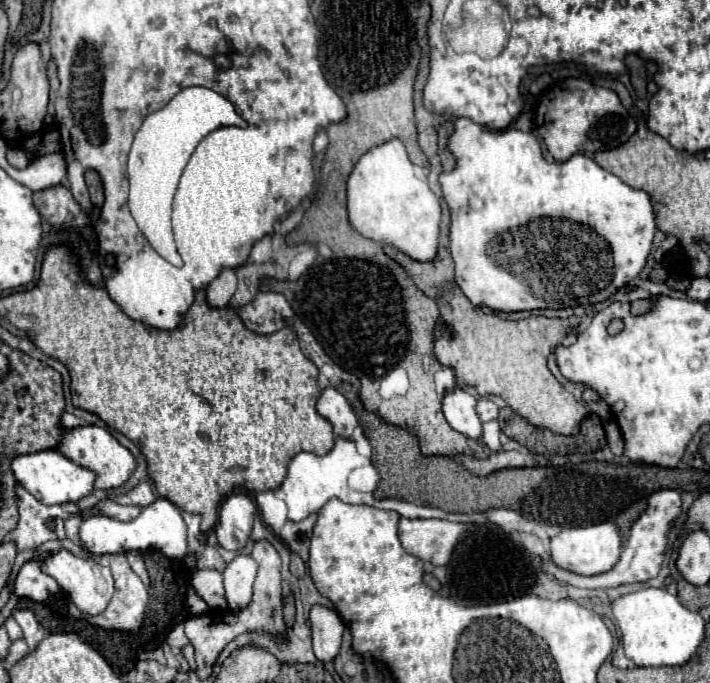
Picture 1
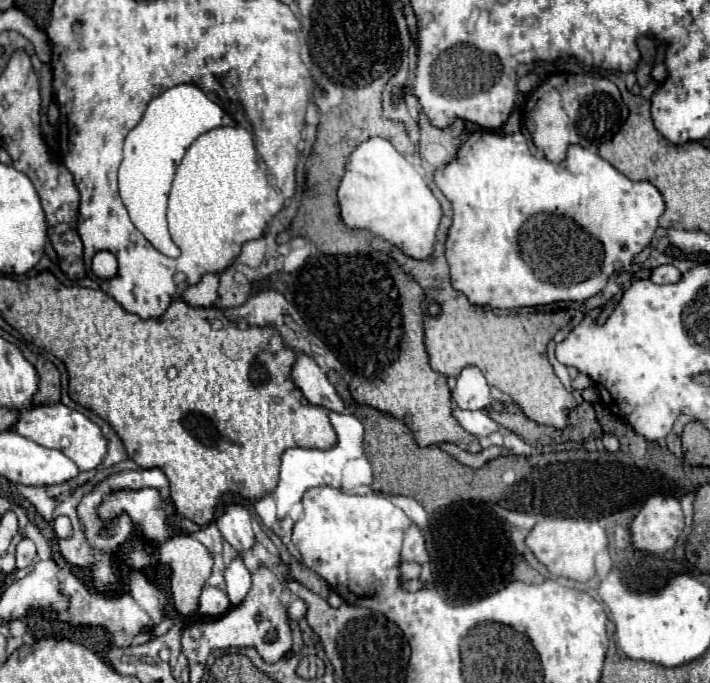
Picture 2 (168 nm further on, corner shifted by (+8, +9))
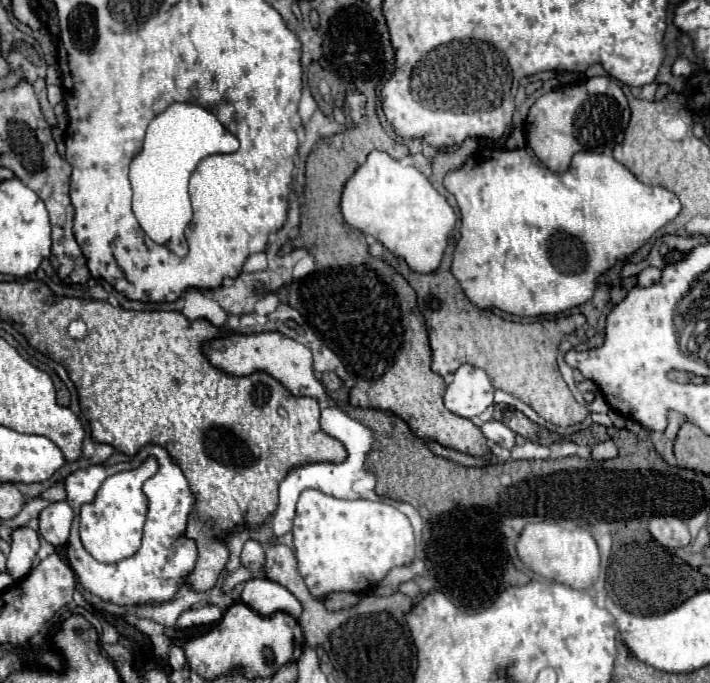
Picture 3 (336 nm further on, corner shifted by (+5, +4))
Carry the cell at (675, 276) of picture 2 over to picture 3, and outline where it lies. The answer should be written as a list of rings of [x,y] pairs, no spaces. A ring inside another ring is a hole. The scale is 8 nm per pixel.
[[[647,267],[637,275],[637,287],[649,287],[661,279],[661,269]]]

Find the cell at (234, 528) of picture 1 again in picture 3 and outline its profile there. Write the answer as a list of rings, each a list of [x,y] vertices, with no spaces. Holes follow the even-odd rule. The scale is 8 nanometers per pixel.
[[[247,541],[245,547],[243,547],[243,553],[241,553],[241,563],[243,567],[251,569],[251,571],[259,571],[263,569],[265,565],[265,551],[263,547],[257,543],[257,541]]]

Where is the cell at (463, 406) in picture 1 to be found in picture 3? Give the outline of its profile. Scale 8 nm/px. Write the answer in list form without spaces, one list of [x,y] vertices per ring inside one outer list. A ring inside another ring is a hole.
[[[499,421],[481,423],[481,431],[489,441],[493,441],[493,443],[505,447],[505,449],[513,449],[515,447],[515,433],[507,425],[503,425]]]

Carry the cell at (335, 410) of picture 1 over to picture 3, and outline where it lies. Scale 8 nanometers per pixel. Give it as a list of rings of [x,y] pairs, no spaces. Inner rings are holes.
[[[267,331],[267,333],[253,333],[253,335],[241,335],[241,333],[227,333],[221,337],[215,337],[211,341],[203,343],[203,353],[207,355],[209,363],[227,375],[233,377],[245,377],[255,371],[265,371],[277,381],[281,381],[293,395],[305,395],[313,399],[323,399],[325,387],[321,381],[313,375],[313,357],[309,347],[301,345],[299,341],[281,335],[279,331]]]

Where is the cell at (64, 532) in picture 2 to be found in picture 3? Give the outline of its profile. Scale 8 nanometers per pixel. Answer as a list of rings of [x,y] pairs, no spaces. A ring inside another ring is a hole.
[[[65,501],[51,503],[39,513],[39,535],[53,547],[61,547],[69,539],[73,509]]]

